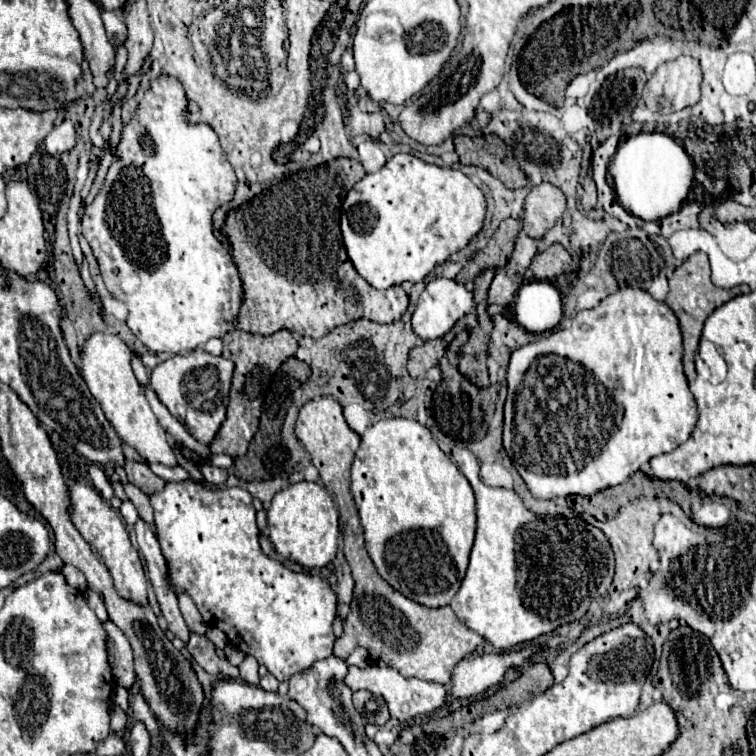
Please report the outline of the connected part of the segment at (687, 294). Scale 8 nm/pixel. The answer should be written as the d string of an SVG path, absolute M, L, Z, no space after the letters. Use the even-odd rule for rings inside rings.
M696 252L690 258L684 260L682 266L678 266L670 278L670 292L666 296L666 304L672 308L672 312L676 314L676 318L680 320L680 330L682 330L682 338L684 338L684 374L688 378L688 382L694 382L696 378L696 368L694 368L694 356L698 352L698 342L700 342L700 334L702 334L702 324L704 320L722 304L726 304L728 300L732 300L738 294L746 294L750 292L748 286L736 286L730 290L724 288L716 288L710 282L710 264L708 264L708 256L704 252Z

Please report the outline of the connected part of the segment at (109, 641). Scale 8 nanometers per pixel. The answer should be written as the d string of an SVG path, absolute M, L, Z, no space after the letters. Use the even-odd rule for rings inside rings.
M106 620L102 624L106 632L106 646L108 646L108 660L112 666L112 674L116 678L116 684L130 690L134 684L134 664L132 664L132 648L130 642L126 640L124 632L112 622Z

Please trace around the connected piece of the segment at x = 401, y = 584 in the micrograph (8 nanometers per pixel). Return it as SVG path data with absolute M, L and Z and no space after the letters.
M406 418L372 424L352 462L350 490L364 528L366 550L378 574L418 604L448 606L468 566L476 502L470 482L438 448L430 430Z

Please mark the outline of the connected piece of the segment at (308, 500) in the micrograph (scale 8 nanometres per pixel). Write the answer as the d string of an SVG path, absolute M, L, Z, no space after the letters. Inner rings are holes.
M298 482L280 490L272 498L272 506L268 510L268 528L270 540L278 554L304 568L322 568L336 556L340 532L338 512L332 502L332 496L322 484Z

